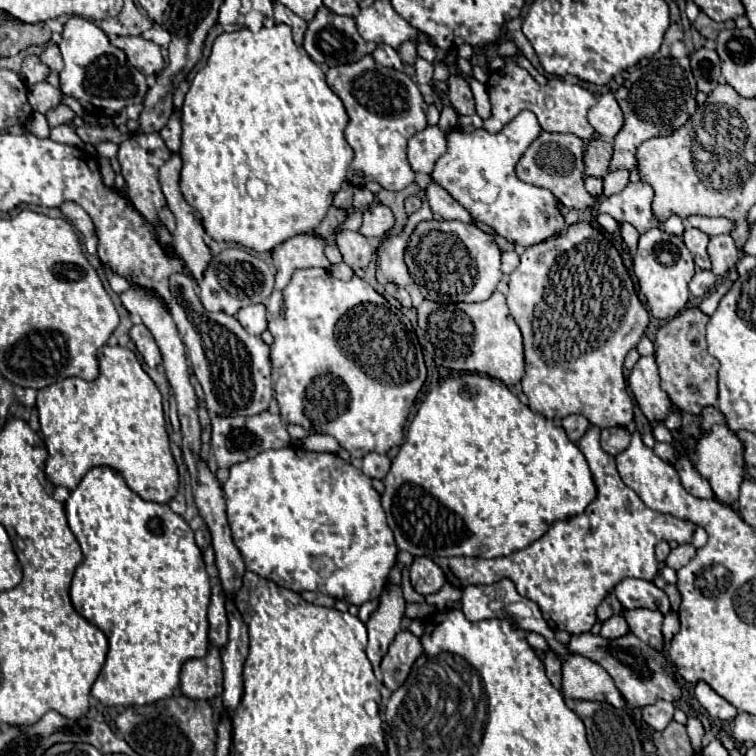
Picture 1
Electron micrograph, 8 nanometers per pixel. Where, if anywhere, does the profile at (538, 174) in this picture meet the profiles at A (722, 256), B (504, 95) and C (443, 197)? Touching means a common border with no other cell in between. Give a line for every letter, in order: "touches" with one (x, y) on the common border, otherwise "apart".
A: apart
B: touches (566, 132)
C: apart

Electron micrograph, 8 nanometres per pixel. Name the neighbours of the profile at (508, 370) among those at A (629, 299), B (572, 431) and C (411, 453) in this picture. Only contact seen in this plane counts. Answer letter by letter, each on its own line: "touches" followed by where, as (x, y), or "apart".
A: touches (521, 335)
B: apart
C: touches (471, 371)

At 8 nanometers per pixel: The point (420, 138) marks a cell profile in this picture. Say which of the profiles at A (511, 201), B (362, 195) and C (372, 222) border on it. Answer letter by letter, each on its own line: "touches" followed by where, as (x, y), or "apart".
A: touches (442, 155)
B: apart
C: apart

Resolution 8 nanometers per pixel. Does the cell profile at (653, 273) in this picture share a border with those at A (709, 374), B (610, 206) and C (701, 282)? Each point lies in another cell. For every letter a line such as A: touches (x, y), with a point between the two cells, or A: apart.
A: touches (676, 315)
B: touches (649, 228)
C: touches (689, 282)

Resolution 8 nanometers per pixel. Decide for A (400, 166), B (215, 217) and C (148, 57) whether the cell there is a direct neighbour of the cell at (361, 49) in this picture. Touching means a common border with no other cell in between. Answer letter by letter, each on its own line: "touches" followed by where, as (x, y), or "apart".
A: touches (351, 62)
B: touches (309, 56)
C: apart

